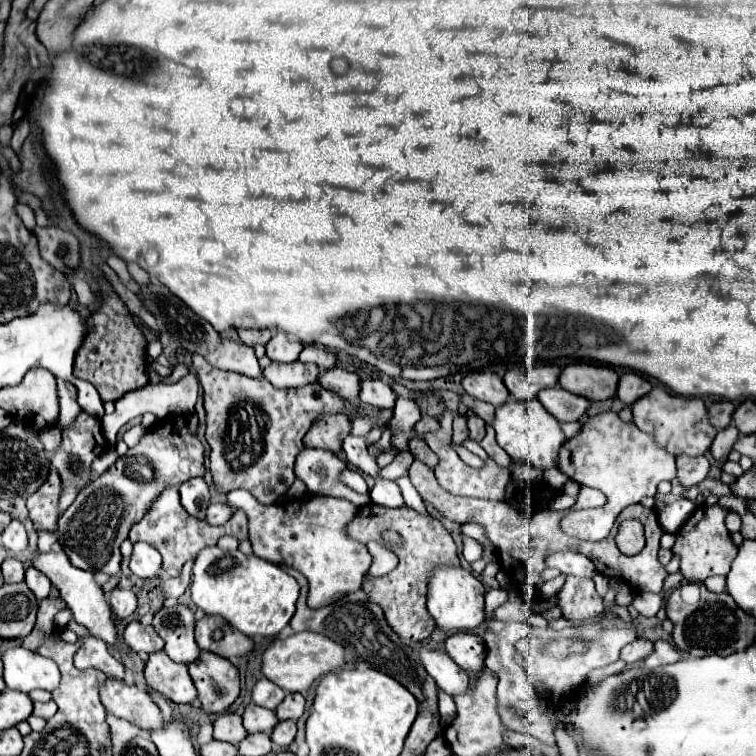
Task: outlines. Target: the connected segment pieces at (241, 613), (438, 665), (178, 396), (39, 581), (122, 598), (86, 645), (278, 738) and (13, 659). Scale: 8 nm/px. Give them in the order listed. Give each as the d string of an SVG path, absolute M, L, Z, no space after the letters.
M211 546L199 554L193 568L191 578L191 600L197 608L201 608L207 616L221 616L225 618L235 630L243 632L245 636L277 636L291 620L295 612L295 602L299 598L299 584L293 576L281 570L277 564L267 562L259 556L245 556L239 550L225 552L217 546Z
M431 648L421 650L421 660L425 670L435 678L437 686L447 692L449 696L459 696L465 694L471 680L465 670L461 670L449 656L447 652L437 652Z
M187 374L185 378L181 378L177 384L163 384L163 382L157 382L157 384L149 384L147 388L139 388L135 392L129 392L127 396L119 398L115 402L115 412L111 416L103 416L101 418L101 424L103 424L103 434L105 438L115 444L115 436L119 432L121 426L125 426L131 418L137 418L137 416L143 416L145 412L151 412L155 414L157 418L165 418L165 416L187 416L193 412L193 406L195 406L195 400L199 395L200 384L197 378L193 374Z
M27 568L27 572L25 572L25 582L27 582L29 590L37 596L37 600L43 600L43 598L49 596L51 582L49 582L49 578L47 578L43 572L39 572L37 568Z
M115 588L111 592L109 604L111 604L111 610L117 616L117 620L125 620L125 618L129 618L135 612L135 608L137 608L137 596L133 592L129 592L129 590Z
M89 636L89 638L83 638L81 642L83 642L83 648L75 654L75 666L79 670L95 668L95 670L105 672L111 678L125 680L123 664L111 656L111 652L103 640Z
M285 720L285 722L279 722L279 724L275 726L275 730L271 732L271 740L273 740L275 744L287 748L287 746L295 740L295 734L297 734L295 722L293 722L293 720Z
M9 648L3 654L5 664L5 684L11 690L19 690L29 694L35 688L53 692L61 682L59 666L45 656L39 656L37 652L31 652L27 648Z

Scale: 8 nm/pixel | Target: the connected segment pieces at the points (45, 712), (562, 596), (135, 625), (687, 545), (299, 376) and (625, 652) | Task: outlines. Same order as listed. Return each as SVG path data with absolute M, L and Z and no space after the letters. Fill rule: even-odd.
M51 700L51 702L47 702L47 704L41 704L41 702L37 702L35 704L35 710L33 710L33 714L35 716L41 716L41 718L51 718L53 714L57 712L57 704Z
M571 576L557 594L557 606L567 620L591 620L605 610L601 596L595 592L593 580Z
M129 622L123 632L125 644L135 652L159 652L163 650L163 640L157 636L153 626L143 626L139 622Z
M721 504L699 506L691 514L691 518L687 518L687 522L679 528L673 552L681 556L681 574L685 576L685 580L703 582L709 576L715 574L725 576L729 572L731 562L735 560L739 550L737 546L731 546L731 536L725 528L725 516L727 516L727 508L723 508Z
M273 362L269 368L263 370L263 374L275 388L299 388L299 386L315 384L319 378L319 368L301 362L293 362L293 364Z
M637 638L637 640L629 642L629 644L621 650L621 660L625 660L627 664L637 664L637 662L645 660L651 652L653 652L653 642Z

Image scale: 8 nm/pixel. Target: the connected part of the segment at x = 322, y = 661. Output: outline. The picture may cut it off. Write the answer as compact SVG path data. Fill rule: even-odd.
M299 632L285 640L275 640L263 654L263 674L285 692L305 694L315 680L345 666L345 650L331 638L315 632Z

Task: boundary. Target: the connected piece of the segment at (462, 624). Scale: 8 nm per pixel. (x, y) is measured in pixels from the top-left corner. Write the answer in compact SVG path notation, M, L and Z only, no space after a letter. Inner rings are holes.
M435 568L429 578L427 608L435 620L435 626L445 632L467 632L485 622L485 586L471 572L463 568Z

